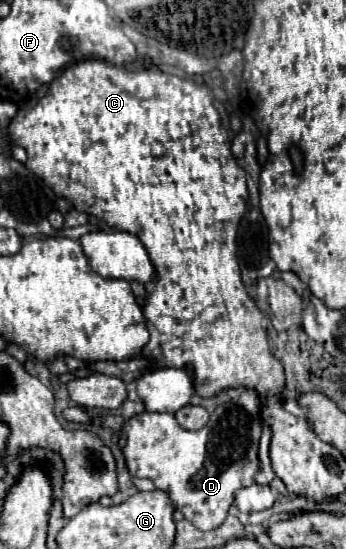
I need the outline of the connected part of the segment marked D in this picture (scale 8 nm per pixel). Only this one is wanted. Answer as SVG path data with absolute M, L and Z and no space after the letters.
M243 391L239 399L229 401L221 407L217 407L211 413L209 423L199 429L199 431L187 431L181 429L179 423L171 413L143 413L133 417L125 427L123 427L123 437L127 439L127 445L123 449L129 473L139 479L151 479L159 491L165 491L175 505L179 513L187 521L191 521L197 529L209 531L219 527L225 517L229 507L233 505L233 495L239 487L251 485L255 471L259 471L259 457L257 457L257 447L259 447L259 437L261 437L261 397L257 391Z

